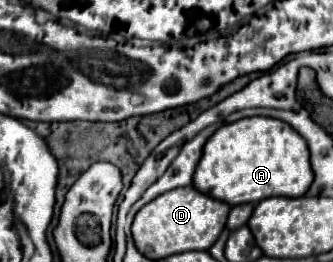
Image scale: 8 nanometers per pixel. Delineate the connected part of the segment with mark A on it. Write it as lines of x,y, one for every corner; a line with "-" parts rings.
266,116
242,118
232,124
224,124
220,130
216,130
214,136
210,136
210,140
206,142
194,174
194,186
198,188
198,192
214,196
216,200
224,200
230,206
238,206
246,202
256,204
270,196
302,196
308,192
312,180
314,180
314,172
310,166
310,150
306,140
282,120
266,118

